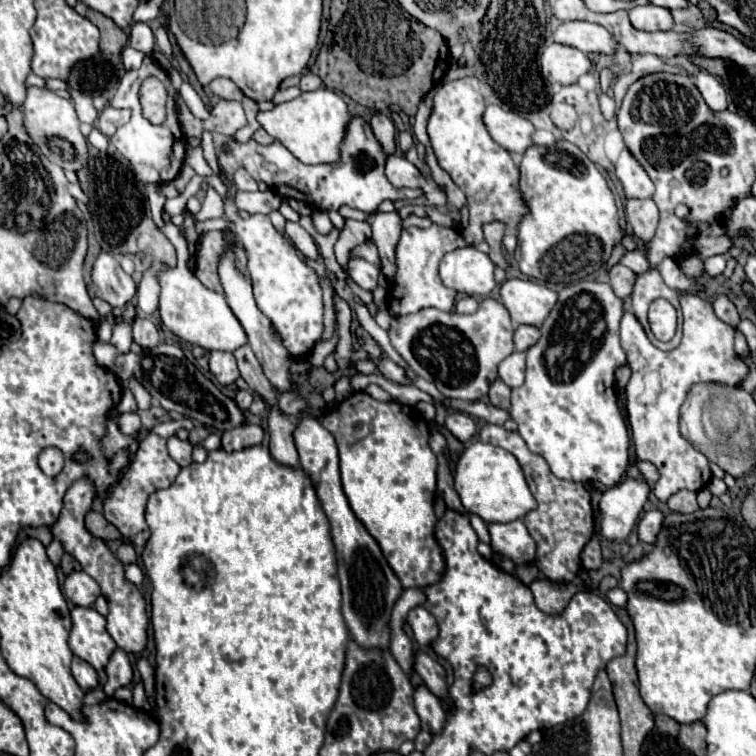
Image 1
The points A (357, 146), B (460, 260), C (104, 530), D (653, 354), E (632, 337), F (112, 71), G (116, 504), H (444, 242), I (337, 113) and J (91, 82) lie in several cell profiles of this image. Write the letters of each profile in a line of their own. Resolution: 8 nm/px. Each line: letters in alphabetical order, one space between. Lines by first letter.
A
B
C
D E
F J
G
H
I

